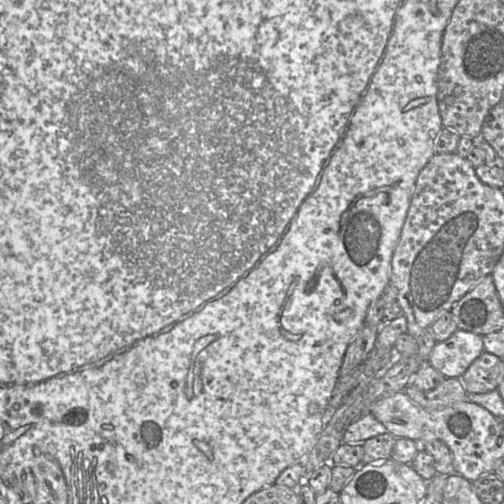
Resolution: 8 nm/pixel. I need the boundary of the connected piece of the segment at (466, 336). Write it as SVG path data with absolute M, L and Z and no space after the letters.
M458 329L448 339L435 344L428 362L446 378L461 378L483 352L482 336Z

